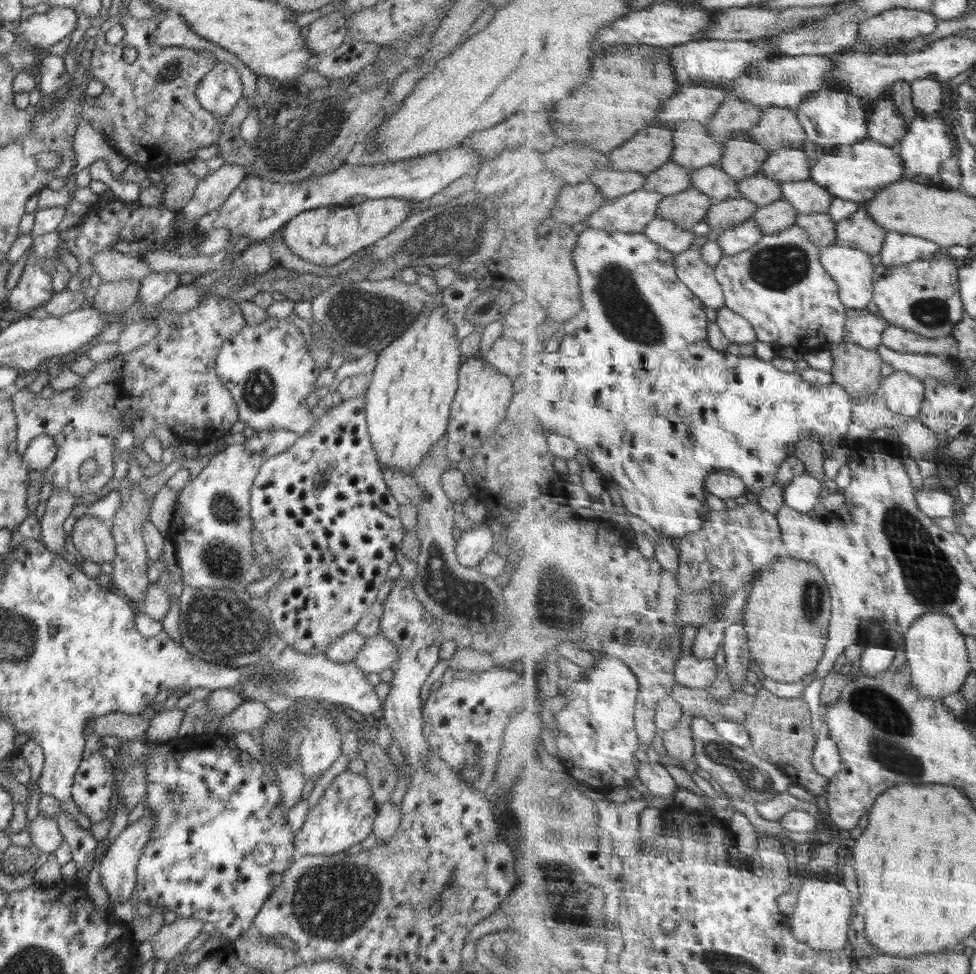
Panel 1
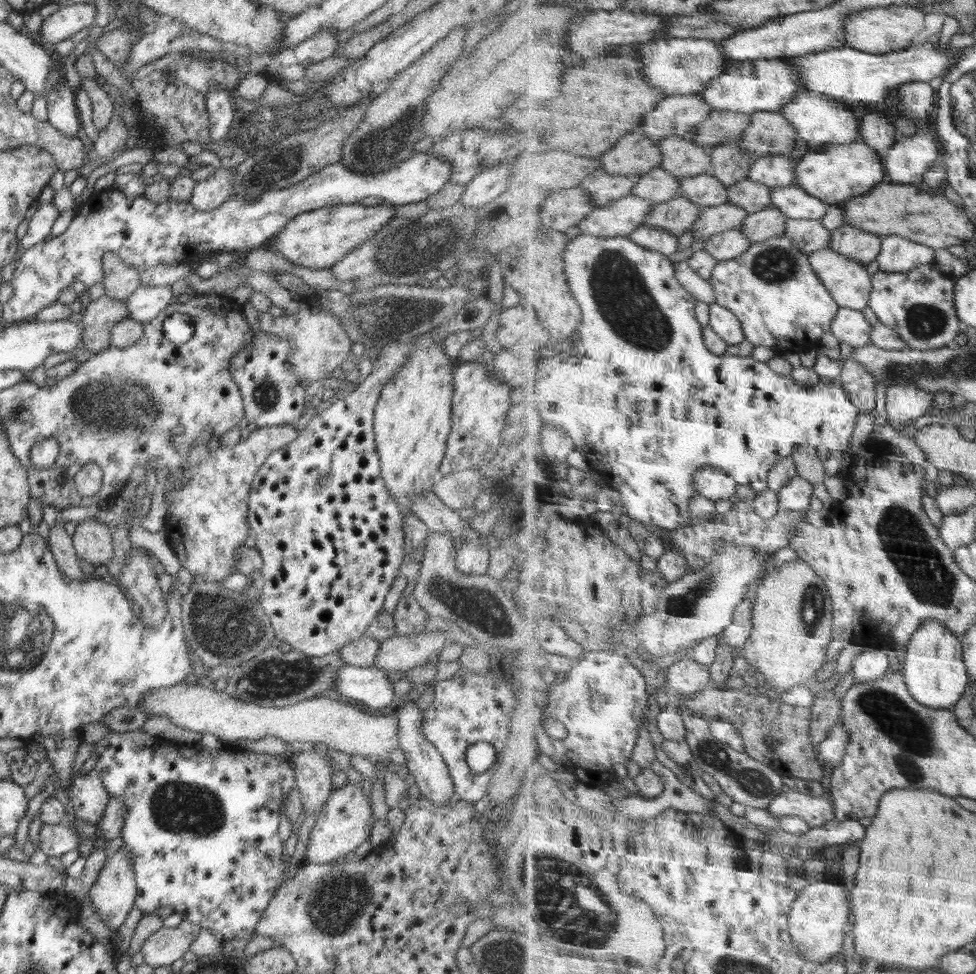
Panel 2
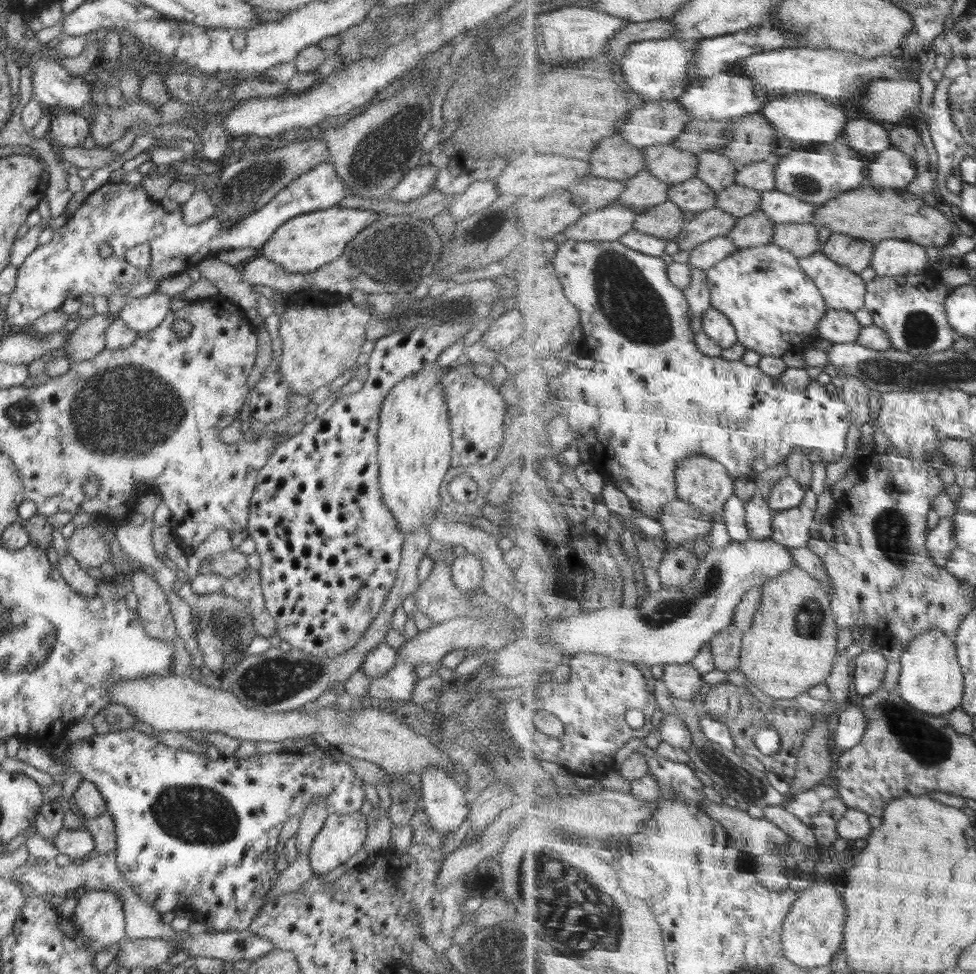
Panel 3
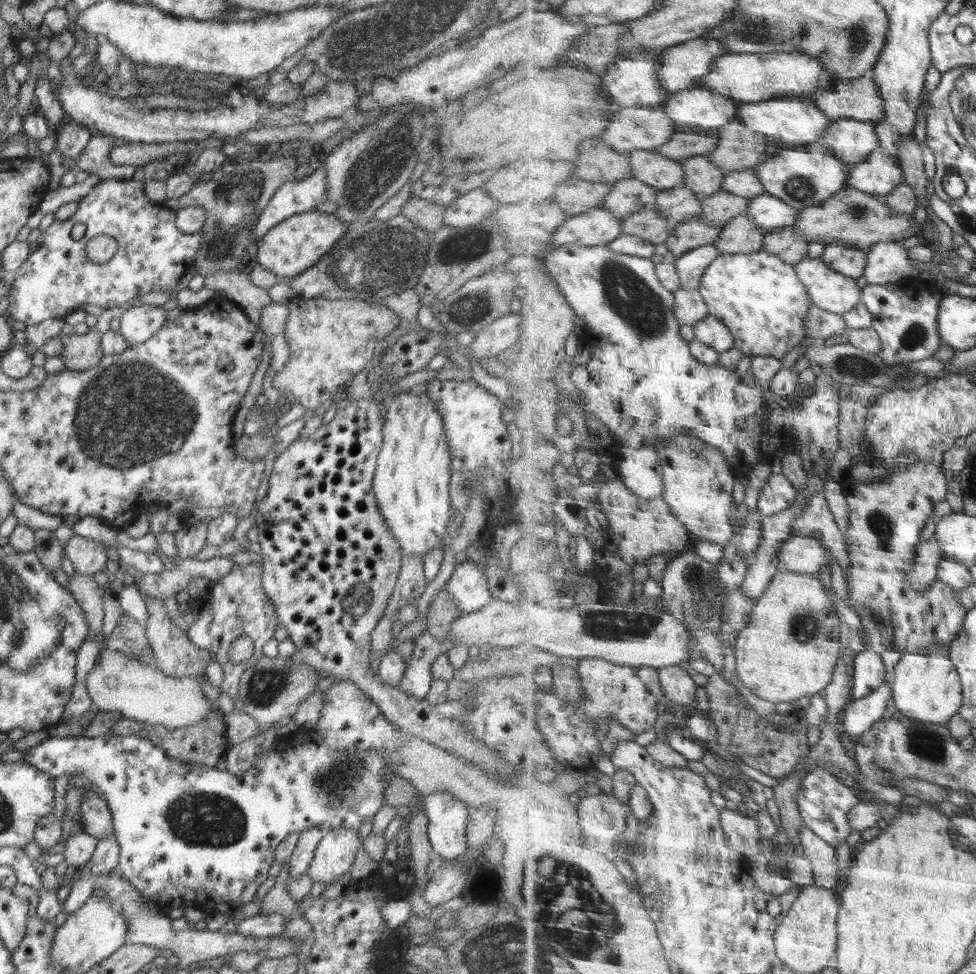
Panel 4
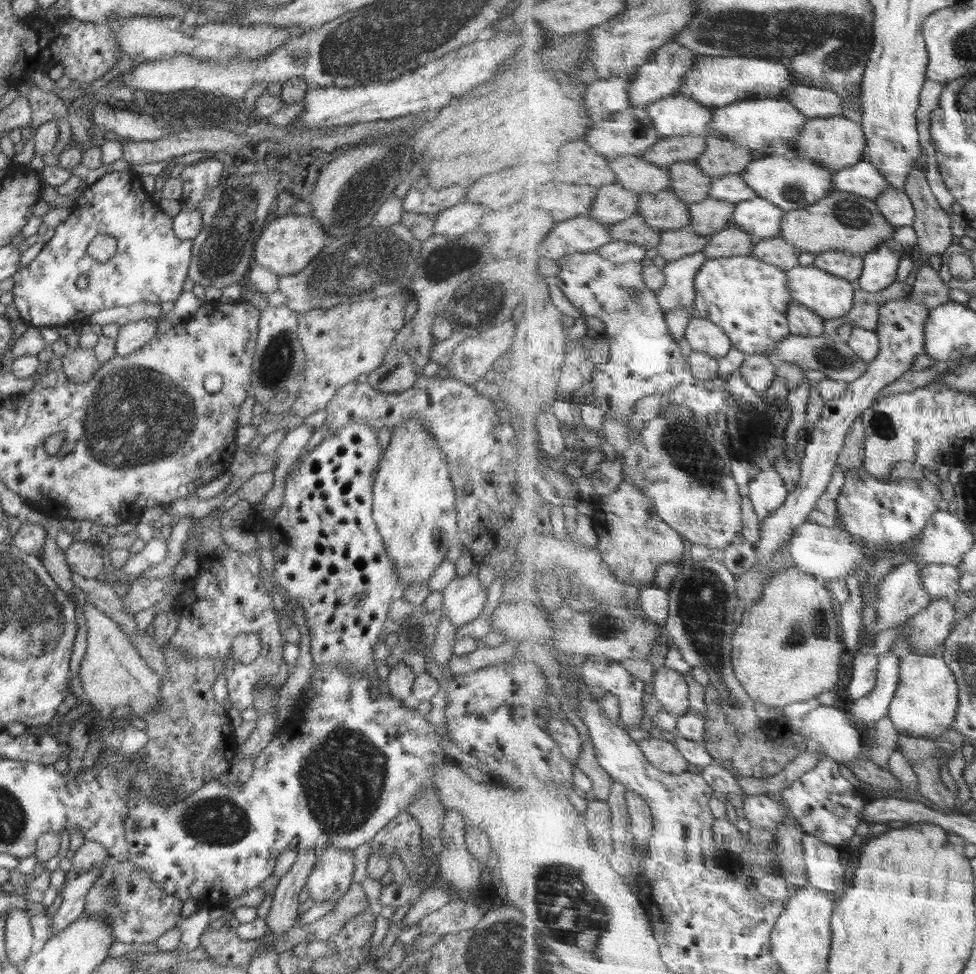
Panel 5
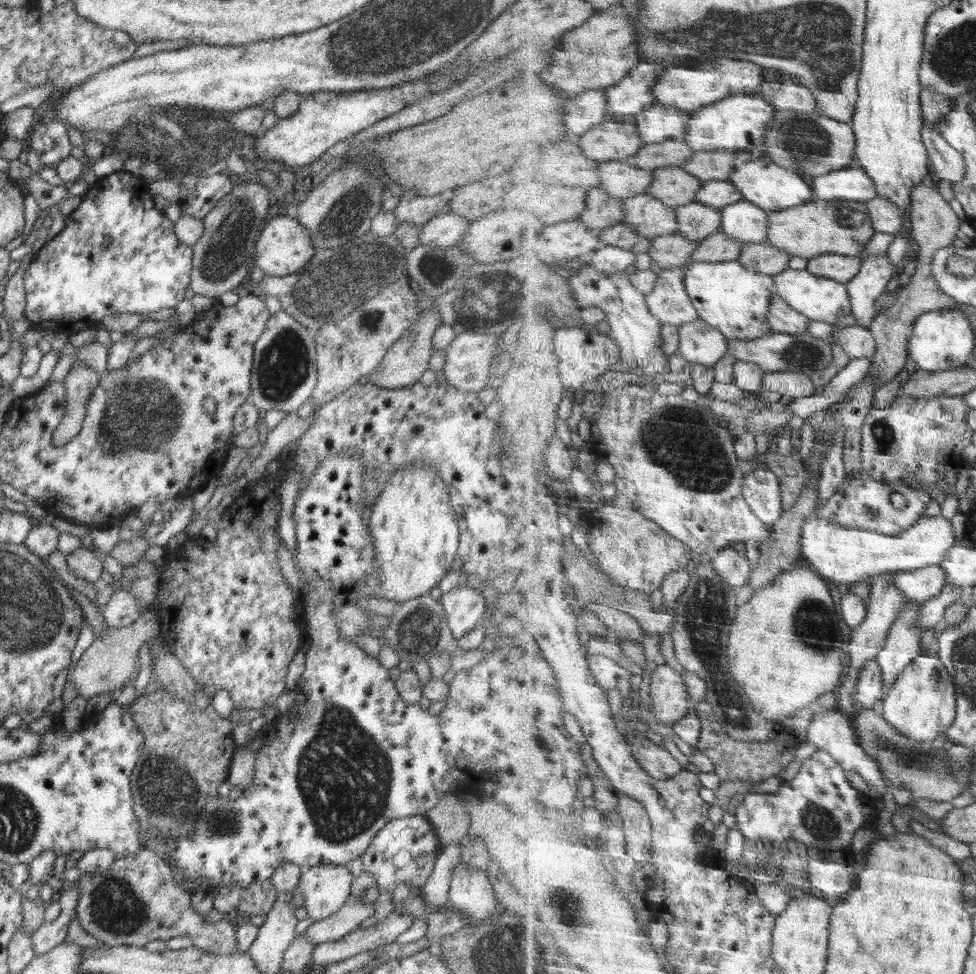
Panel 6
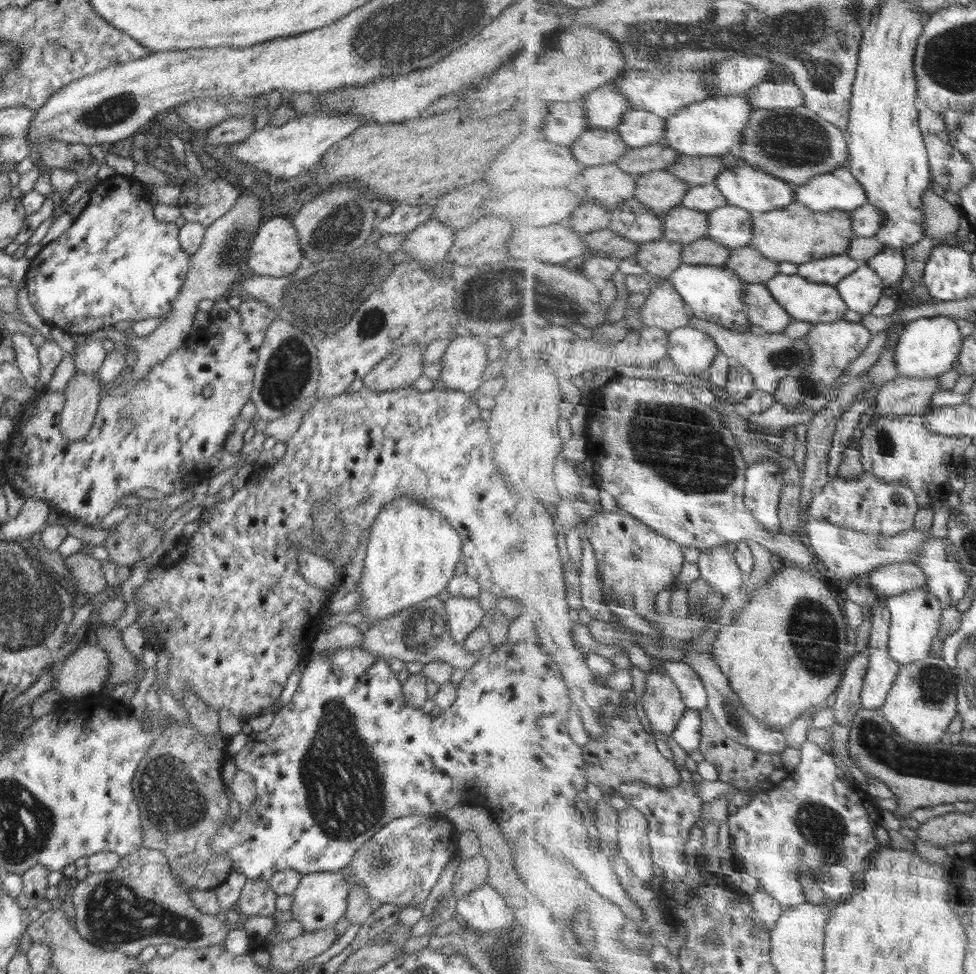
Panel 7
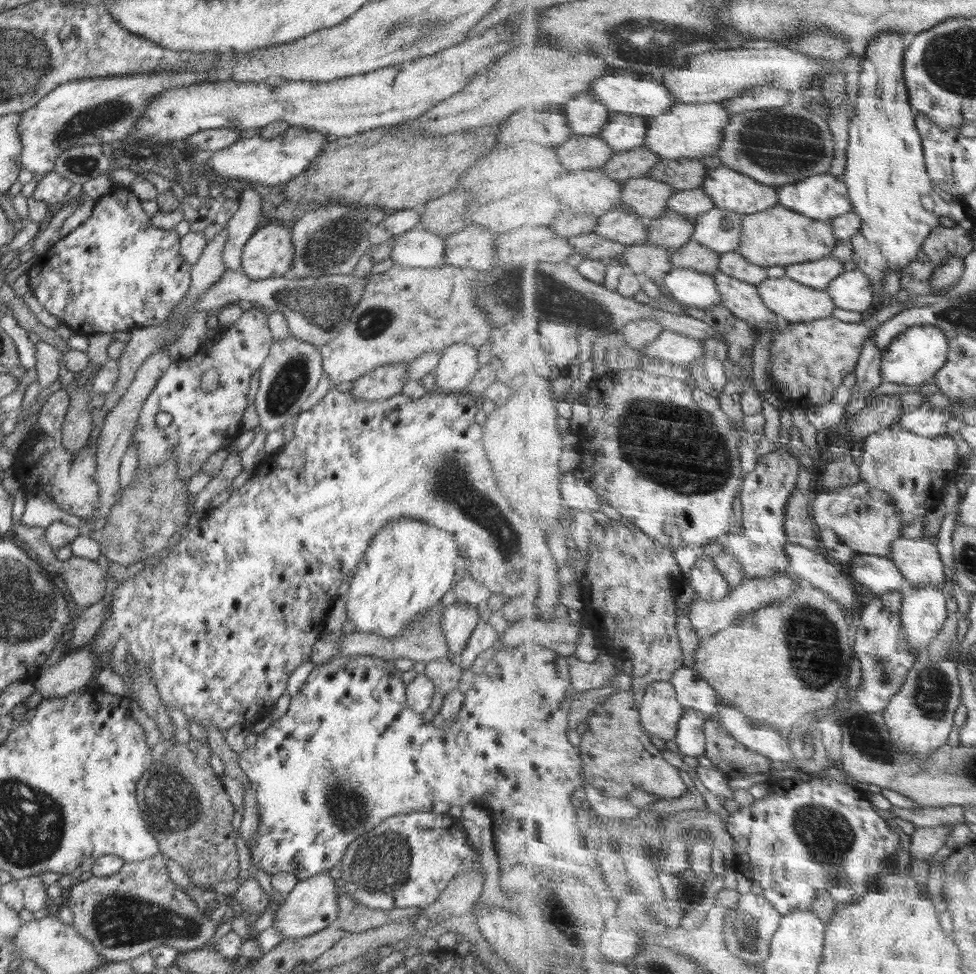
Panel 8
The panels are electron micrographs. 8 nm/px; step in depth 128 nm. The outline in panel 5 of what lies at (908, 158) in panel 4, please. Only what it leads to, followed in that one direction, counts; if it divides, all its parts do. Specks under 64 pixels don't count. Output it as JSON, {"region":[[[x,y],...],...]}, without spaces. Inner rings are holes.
{"region":[[[917,165],[906,184],[906,192],[917,211],[916,222],[913,224],[919,236],[919,248],[922,256],[943,255],[954,242],[954,220],[948,210],[942,208],[940,200],[934,196],[925,165]]]}

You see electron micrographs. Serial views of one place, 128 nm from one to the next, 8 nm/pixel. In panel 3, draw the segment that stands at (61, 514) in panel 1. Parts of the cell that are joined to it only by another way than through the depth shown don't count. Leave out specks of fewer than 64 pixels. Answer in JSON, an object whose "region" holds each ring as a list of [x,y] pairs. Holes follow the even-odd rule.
{"region":[[[68,553],[65,557],[60,557],[58,564],[59,576],[70,586],[71,590],[77,592],[86,599],[93,598],[97,594],[97,589],[101,581],[94,580],[88,576],[86,570],[76,563],[76,560]]]}

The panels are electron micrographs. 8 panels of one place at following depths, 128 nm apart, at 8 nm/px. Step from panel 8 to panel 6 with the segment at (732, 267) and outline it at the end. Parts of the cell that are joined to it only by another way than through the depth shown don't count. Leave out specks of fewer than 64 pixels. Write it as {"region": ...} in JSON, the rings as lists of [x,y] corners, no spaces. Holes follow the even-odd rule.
{"region":[[[768,242],[745,243],[742,250],[740,262],[744,262],[752,270],[758,270],[758,274],[775,276],[789,269],[792,256]]]}

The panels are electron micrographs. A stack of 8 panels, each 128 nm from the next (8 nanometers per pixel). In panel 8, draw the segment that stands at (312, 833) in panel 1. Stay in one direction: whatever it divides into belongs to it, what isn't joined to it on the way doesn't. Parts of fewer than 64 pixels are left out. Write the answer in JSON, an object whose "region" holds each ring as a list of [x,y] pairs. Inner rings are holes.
{"region":[[[320,873],[304,880],[297,880],[295,887],[288,895],[283,896],[280,907],[274,913],[276,917],[272,926],[283,939],[296,940],[333,926],[339,913],[334,879],[329,873]]]}

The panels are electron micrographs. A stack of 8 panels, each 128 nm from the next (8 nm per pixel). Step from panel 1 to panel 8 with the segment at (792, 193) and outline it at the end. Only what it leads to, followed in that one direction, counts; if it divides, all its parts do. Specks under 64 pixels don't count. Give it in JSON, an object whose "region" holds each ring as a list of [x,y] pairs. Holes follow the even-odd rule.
{"region":[[[723,209],[702,214],[696,221],[692,241],[700,242],[720,254],[738,251],[742,245],[743,218],[741,213]]]}

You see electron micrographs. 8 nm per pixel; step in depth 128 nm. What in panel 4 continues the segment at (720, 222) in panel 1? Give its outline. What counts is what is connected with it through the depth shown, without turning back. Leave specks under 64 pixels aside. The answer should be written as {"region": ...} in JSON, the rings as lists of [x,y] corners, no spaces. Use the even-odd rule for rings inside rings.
{"region":[[[702,215],[690,222],[684,222],[672,230],[672,236],[665,243],[677,257],[704,245],[715,243],[722,236],[723,228],[710,226]]]}

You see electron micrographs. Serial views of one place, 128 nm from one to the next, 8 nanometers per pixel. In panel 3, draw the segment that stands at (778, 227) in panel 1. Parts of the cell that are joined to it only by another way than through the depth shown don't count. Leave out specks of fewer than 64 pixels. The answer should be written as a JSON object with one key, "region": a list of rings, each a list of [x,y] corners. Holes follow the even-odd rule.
{"region":[[[763,211],[740,218],[736,227],[729,232],[730,240],[740,249],[764,246],[774,242],[776,222]]]}

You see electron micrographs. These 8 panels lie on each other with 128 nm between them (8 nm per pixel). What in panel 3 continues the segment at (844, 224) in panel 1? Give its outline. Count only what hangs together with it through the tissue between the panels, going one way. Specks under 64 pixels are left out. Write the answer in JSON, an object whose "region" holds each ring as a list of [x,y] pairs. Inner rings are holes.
{"region":[[[833,233],[822,252],[834,259],[834,262],[840,262],[856,274],[862,274],[868,267],[872,267],[877,244],[876,241]]]}

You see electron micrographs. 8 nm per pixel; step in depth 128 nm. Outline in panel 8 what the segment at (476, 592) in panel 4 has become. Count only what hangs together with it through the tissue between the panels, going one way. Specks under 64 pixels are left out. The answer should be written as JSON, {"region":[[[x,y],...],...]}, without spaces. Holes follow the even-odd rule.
{"region":[[[460,601],[441,610],[441,630],[450,650],[450,659],[455,664],[460,664],[460,654],[480,620],[476,606],[468,608],[462,606]]]}

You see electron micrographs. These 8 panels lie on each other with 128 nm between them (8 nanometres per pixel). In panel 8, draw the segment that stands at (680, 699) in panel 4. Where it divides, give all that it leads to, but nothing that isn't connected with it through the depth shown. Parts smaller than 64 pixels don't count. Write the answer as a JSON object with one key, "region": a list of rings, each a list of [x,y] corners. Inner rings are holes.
{"region":[[[656,682],[641,701],[642,726],[646,732],[665,741],[676,741],[680,722],[688,709],[678,701],[674,684]]]}

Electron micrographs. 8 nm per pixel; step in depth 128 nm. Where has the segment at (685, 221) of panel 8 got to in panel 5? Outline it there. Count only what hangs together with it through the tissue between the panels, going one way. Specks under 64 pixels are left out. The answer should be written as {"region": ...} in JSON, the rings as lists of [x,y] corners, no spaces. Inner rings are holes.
{"region":[[[710,198],[690,205],[692,224],[702,236],[713,236],[726,229],[733,222],[738,203]]]}

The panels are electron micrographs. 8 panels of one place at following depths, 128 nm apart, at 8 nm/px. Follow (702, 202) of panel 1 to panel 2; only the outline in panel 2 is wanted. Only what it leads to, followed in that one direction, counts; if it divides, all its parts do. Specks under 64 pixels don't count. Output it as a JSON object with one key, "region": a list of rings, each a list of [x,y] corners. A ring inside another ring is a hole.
{"region":[[[680,196],[678,199],[656,204],[646,218],[645,226],[654,226],[680,237],[693,230],[706,208],[685,197]]]}

